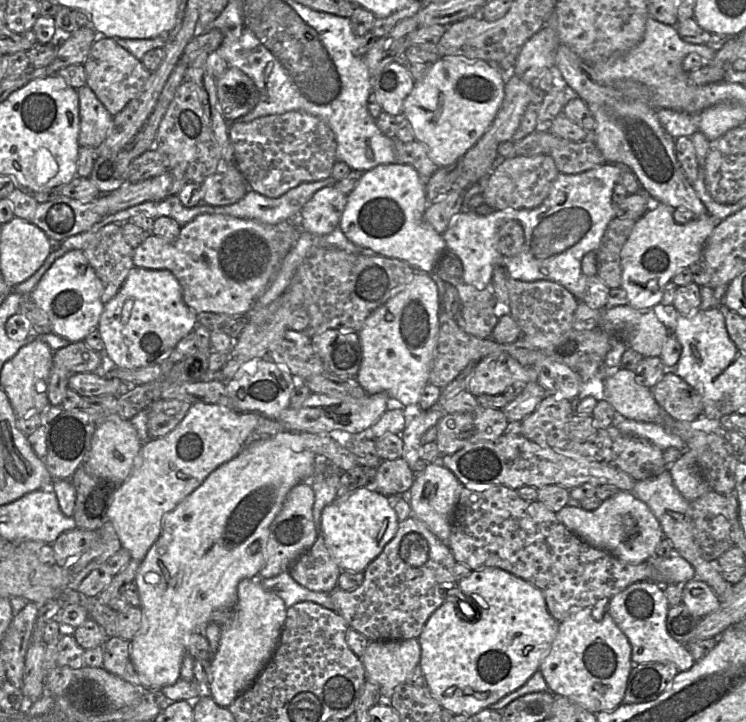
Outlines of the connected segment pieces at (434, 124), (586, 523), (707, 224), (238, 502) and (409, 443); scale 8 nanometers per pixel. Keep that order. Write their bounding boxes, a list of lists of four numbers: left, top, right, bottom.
[[403,57,505,168],[556,491,664,564],[621,200,718,309],[130,431,315,690],[400,409,444,473]]

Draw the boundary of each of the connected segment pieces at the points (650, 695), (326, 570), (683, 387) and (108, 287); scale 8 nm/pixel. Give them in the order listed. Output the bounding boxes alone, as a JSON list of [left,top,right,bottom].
[[622,662,678,703],[288,531,341,593],[650,371,703,423],[83,224,134,304]]

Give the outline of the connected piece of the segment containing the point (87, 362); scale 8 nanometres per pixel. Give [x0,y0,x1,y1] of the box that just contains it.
[53,341,102,373]

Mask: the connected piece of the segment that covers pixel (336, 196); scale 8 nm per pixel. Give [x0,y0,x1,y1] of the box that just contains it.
[299,184,347,235]

